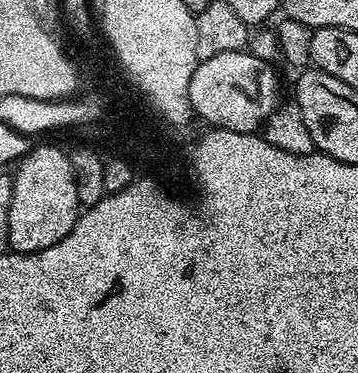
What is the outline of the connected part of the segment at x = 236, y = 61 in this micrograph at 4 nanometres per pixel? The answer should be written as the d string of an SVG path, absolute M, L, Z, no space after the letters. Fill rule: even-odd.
M244 49L210 55L210 59L199 62L190 78L189 99L193 114L218 129L239 133L257 132L281 104L280 81L271 67L267 60Z

